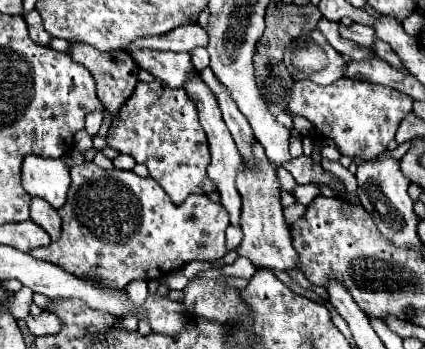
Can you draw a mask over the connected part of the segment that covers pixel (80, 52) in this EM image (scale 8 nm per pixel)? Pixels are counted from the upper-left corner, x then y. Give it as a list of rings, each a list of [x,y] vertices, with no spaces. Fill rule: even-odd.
[[[72,44],[70,56],[92,72],[92,76],[96,80],[96,88],[98,88],[98,98],[104,104],[104,110],[112,116],[112,120],[116,120],[122,104],[132,96],[134,86],[138,84],[138,66],[136,66],[136,62],[132,62],[132,56],[124,50],[100,52],[88,44]]]

